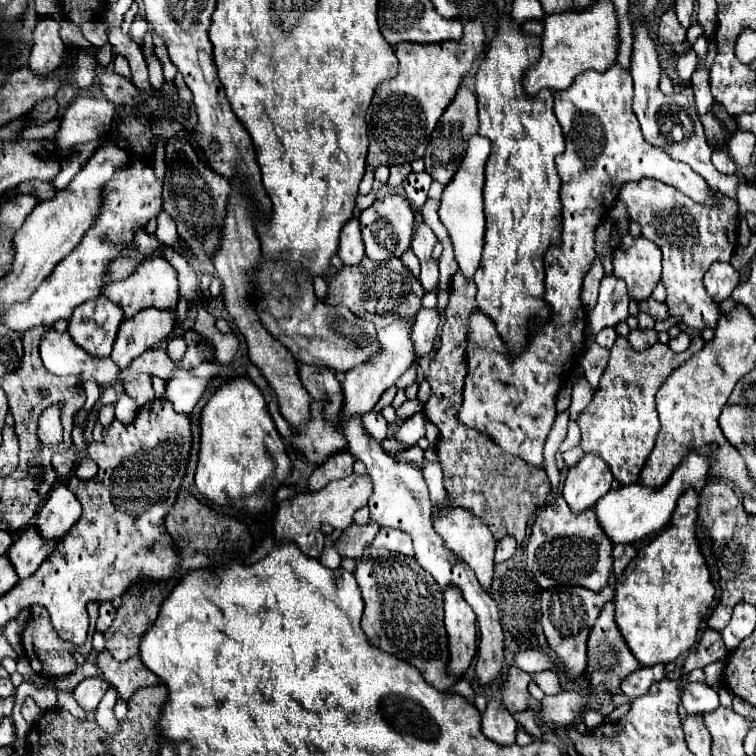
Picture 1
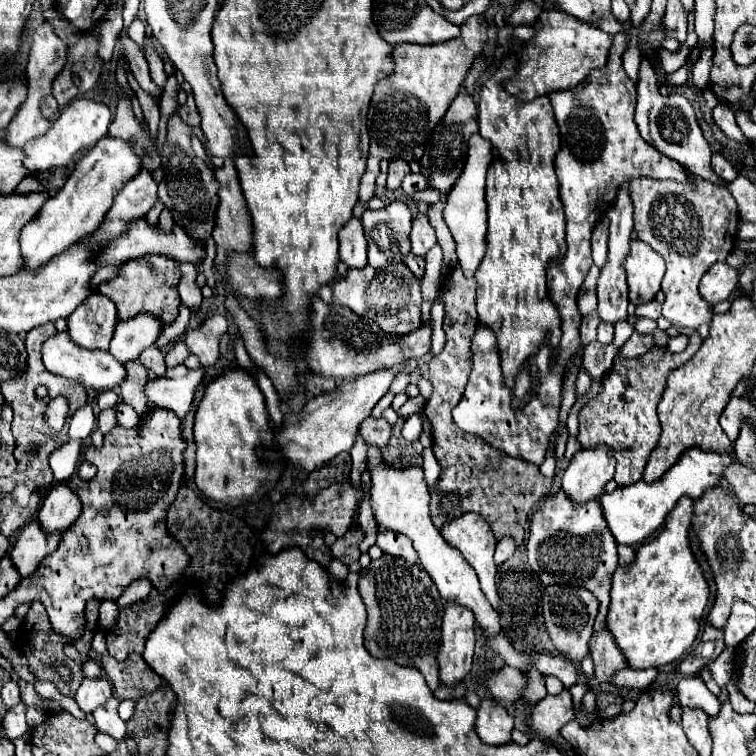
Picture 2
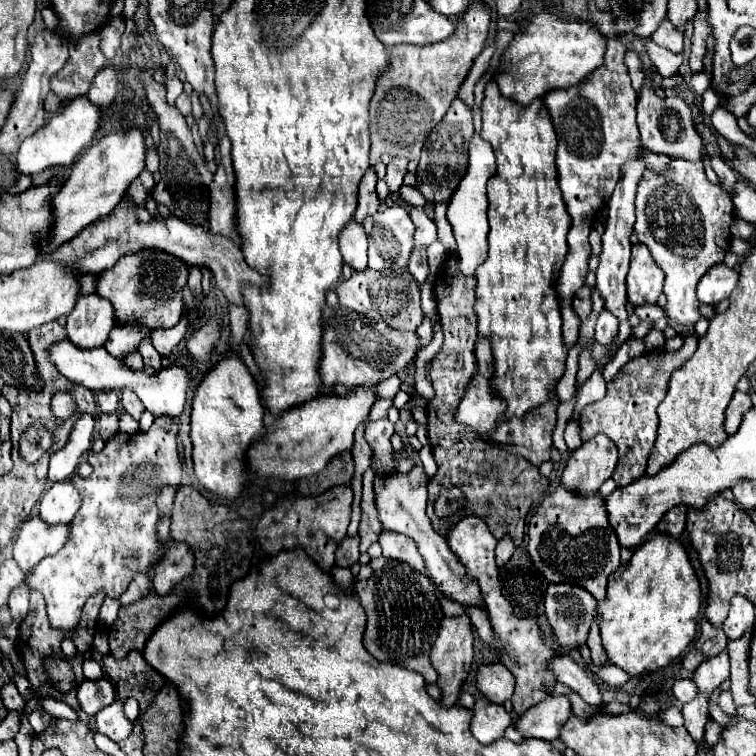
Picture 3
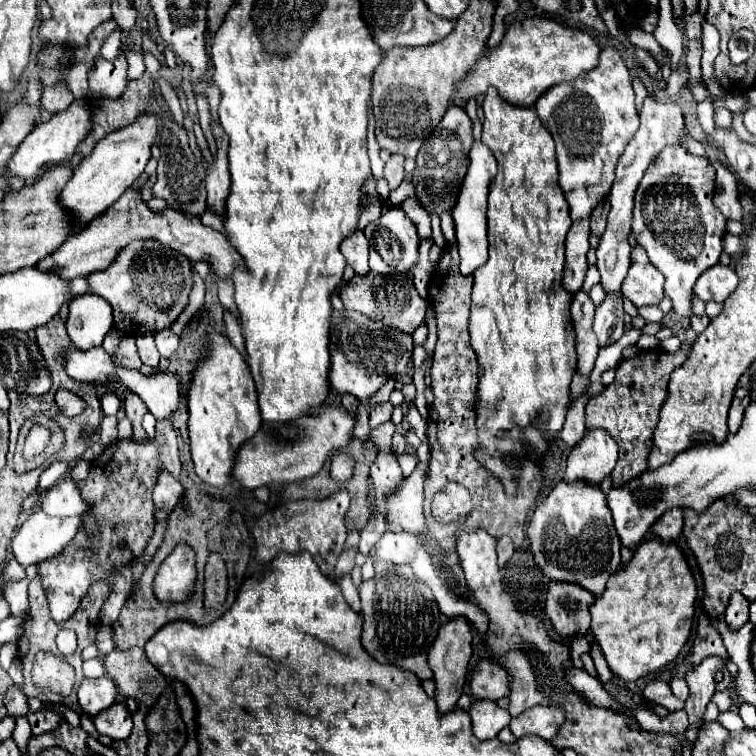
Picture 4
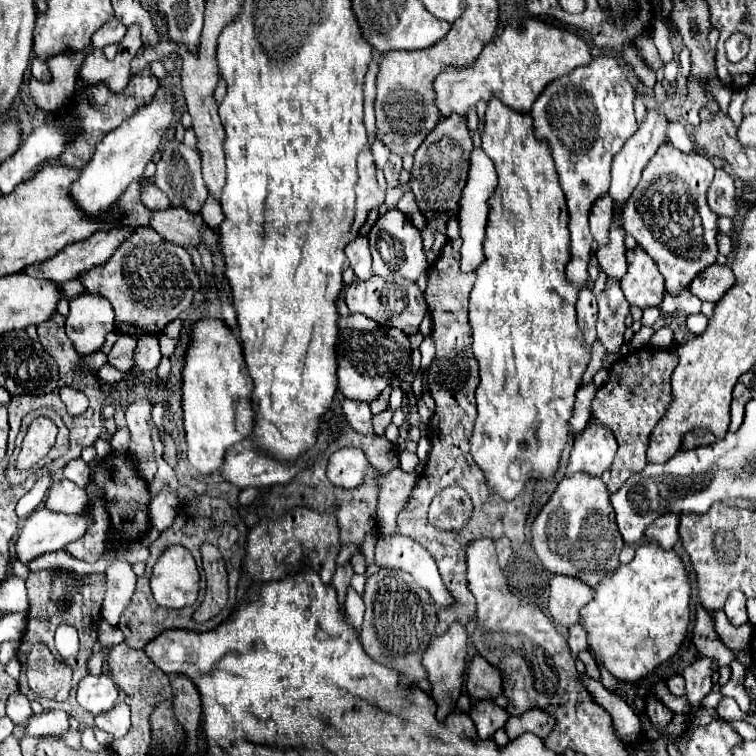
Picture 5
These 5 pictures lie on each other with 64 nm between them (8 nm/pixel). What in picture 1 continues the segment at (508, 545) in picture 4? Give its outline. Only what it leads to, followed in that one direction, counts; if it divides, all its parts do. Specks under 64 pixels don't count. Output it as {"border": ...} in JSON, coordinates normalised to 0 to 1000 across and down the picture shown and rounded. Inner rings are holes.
{"border":[[[677,709],[664,712],[664,714],[659,717],[659,722],[656,722],[656,738],[653,738],[653,743],[661,746],[661,743],[672,741],[672,738],[680,733],[680,725],[683,725],[683,714],[680,714]]]}

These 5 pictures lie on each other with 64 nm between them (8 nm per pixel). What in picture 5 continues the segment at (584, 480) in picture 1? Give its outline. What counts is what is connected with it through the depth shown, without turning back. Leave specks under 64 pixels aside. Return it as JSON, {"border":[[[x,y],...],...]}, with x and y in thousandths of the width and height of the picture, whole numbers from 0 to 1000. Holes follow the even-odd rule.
{"border":[[[780,556],[778,563],[759,579],[749,627],[775,624],[783,630],[796,630],[796,624],[810,616],[815,593],[817,587],[807,566]]]}

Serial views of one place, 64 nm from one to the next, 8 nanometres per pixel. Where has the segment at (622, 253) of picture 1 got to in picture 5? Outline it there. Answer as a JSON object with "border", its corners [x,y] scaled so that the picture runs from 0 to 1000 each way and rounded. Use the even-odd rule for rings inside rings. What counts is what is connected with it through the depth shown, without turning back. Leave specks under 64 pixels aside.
{"border":[[[847,325],[831,331],[828,344],[831,354],[820,370],[828,397],[849,410],[857,405],[873,405],[881,381],[868,347]]]}

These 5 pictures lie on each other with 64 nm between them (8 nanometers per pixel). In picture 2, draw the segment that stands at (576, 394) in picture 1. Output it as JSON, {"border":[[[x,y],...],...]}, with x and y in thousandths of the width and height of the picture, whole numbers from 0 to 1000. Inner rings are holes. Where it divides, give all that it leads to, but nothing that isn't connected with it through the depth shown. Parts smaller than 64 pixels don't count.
{"border":[[[770,484],[767,492],[765,492],[765,503],[762,503],[762,521],[765,521],[765,524],[775,521],[778,513],[780,513],[780,505],[783,505],[783,500],[780,500],[778,489]]]}

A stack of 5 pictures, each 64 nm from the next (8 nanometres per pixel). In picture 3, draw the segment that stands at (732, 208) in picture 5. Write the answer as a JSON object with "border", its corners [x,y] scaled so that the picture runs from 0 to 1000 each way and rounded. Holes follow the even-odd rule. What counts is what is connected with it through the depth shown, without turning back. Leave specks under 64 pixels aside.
{"border":[[[951,206],[940,208],[940,221],[942,225],[950,230],[954,249],[966,257],[976,237],[976,230],[956,209]]]}

